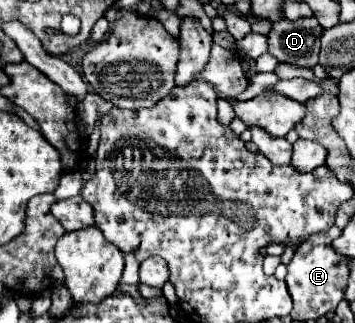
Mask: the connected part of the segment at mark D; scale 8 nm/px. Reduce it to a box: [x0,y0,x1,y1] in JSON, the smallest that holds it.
[269,17,323,67]

